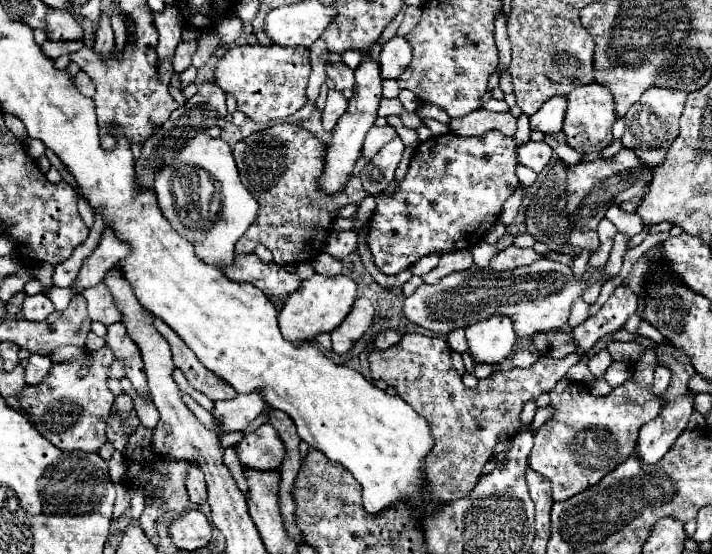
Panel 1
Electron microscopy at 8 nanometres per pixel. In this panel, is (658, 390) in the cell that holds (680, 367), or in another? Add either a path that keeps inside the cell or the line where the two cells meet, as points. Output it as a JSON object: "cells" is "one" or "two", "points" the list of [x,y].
{"cells":"two","points":[[658,365],[667,366],[667,368],[671,371],[672,374],[669,387],[667,388],[663,400]]}

